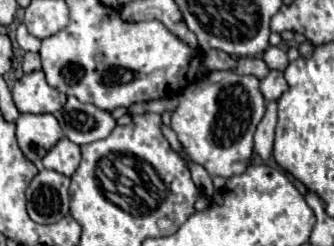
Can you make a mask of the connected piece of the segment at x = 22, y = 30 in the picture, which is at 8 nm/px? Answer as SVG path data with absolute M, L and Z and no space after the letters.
M22 23L18 25L16 41L18 41L18 45L20 45L24 51L38 51L38 49L40 49L40 39L32 37L32 35L26 31L26 27L24 27Z

